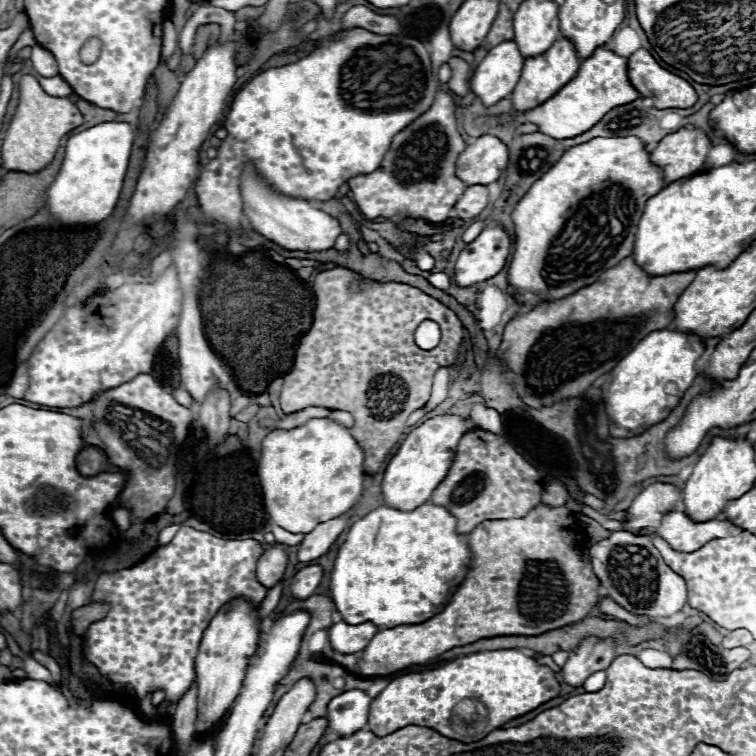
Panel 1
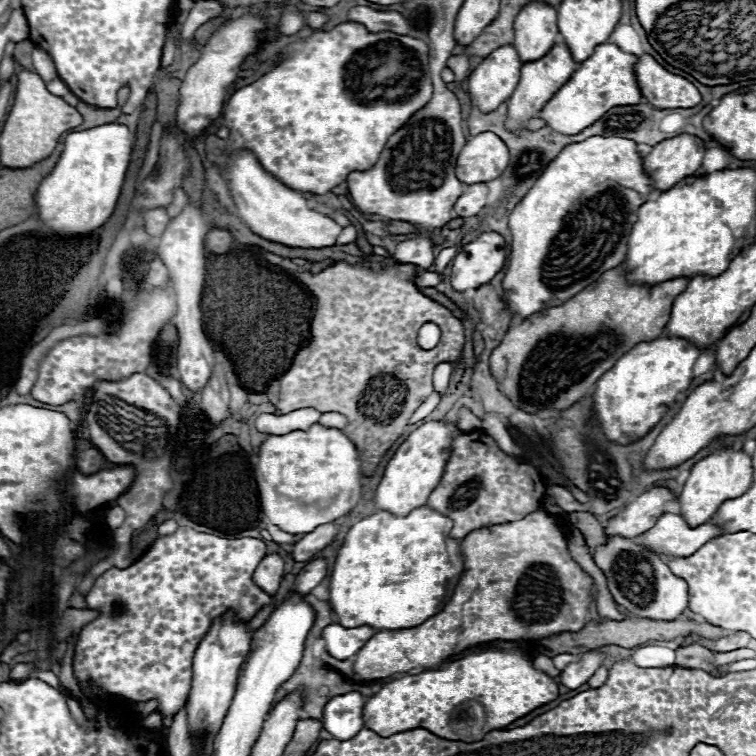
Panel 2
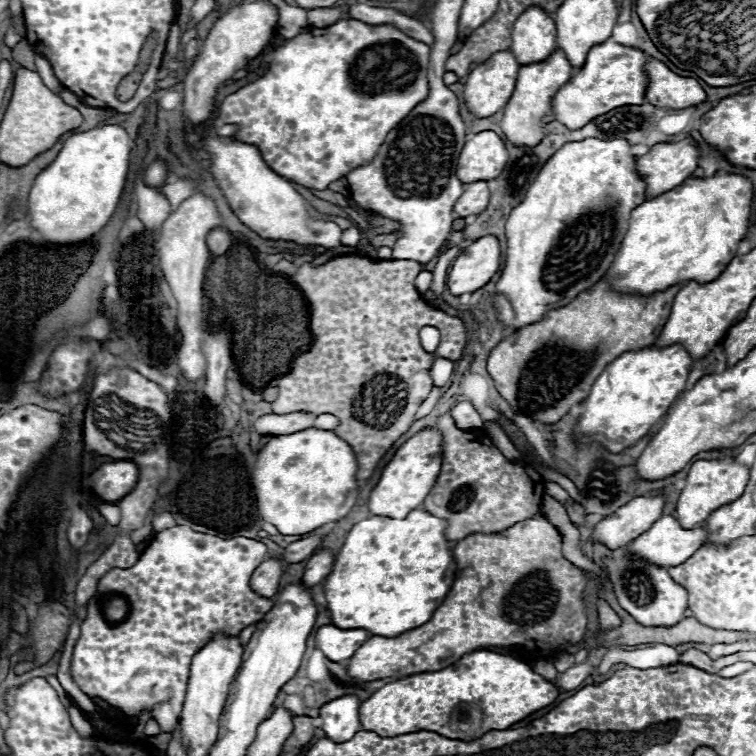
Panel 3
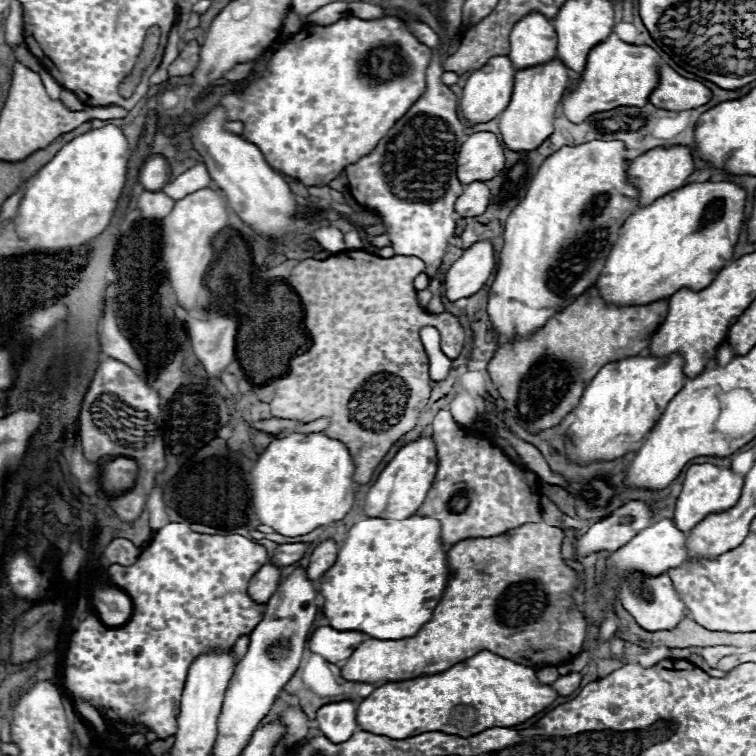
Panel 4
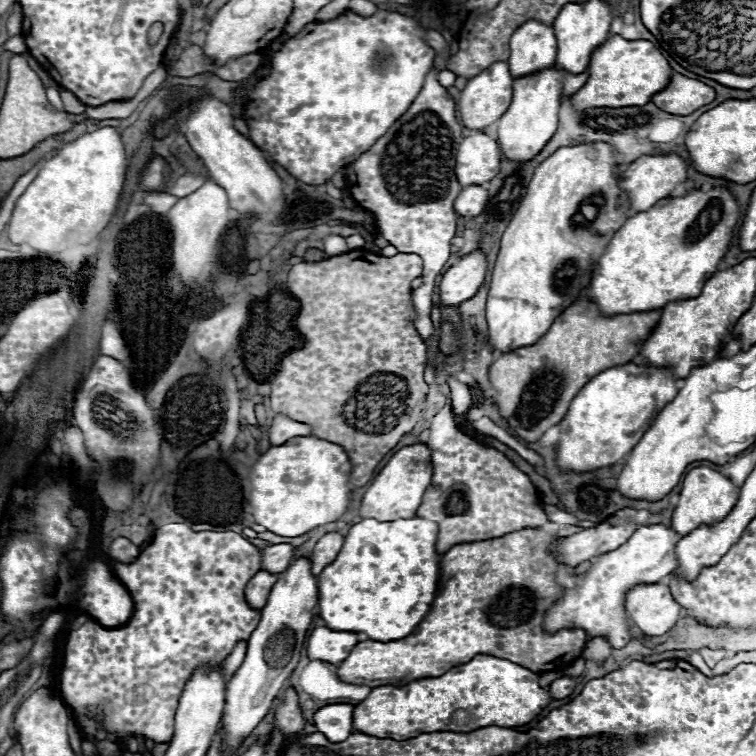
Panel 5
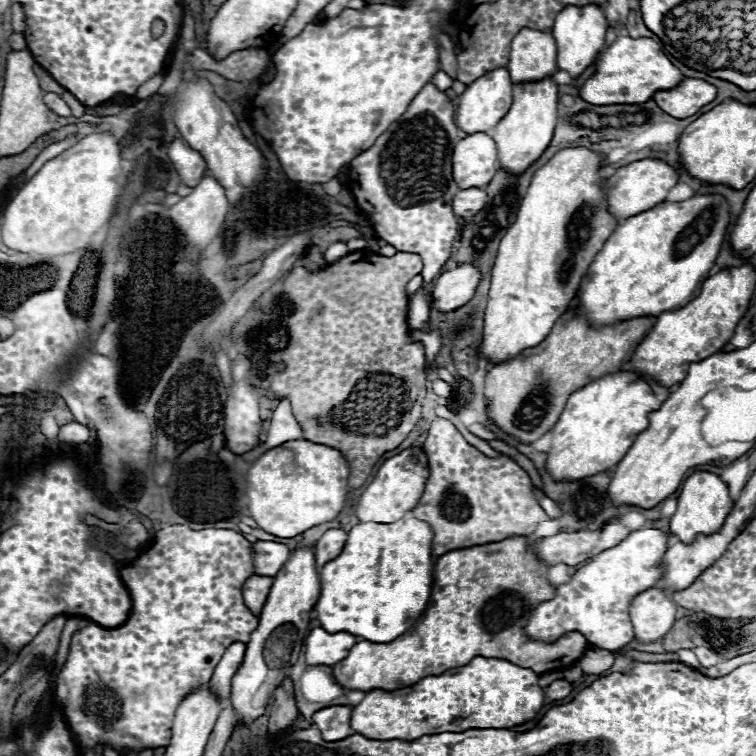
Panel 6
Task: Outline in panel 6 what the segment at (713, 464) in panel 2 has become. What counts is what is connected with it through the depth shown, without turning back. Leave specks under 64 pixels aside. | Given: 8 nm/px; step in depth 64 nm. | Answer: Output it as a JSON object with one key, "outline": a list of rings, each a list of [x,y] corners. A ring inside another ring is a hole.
{"outline":[[[696,472],[682,484],[682,490],[678,496],[678,510],[670,518],[670,534],[678,536],[680,542],[684,544],[694,542],[698,534],[714,534],[722,528],[732,506],[734,502],[728,494],[728,486],[720,480],[720,476],[712,472]]]}

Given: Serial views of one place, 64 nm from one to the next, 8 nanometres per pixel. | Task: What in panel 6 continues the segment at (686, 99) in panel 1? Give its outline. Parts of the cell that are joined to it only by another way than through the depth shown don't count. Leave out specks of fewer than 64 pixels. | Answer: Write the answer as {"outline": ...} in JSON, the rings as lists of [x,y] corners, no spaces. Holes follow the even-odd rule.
{"outline":[[[684,78],[676,88],[654,94],[654,102],[674,118],[688,118],[714,98],[716,88],[698,78]]]}

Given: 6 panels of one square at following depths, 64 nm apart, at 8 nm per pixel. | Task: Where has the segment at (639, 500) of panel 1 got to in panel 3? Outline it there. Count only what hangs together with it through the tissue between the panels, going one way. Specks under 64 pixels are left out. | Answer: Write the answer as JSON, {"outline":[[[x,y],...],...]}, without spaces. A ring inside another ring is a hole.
{"outline":[[[664,496],[652,498],[634,498],[626,506],[618,508],[612,516],[598,522],[590,534],[590,542],[600,542],[612,550],[618,546],[626,546],[638,534],[646,532],[660,516],[664,508]]]}

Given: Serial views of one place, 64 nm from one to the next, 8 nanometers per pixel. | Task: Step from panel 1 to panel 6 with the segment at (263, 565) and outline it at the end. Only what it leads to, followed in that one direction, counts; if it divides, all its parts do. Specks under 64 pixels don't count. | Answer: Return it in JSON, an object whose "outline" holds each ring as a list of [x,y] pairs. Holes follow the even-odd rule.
{"outline":[[[252,576],[246,580],[242,594],[246,606],[254,616],[258,616],[258,610],[262,610],[262,602],[266,602],[266,594],[270,592],[270,586],[272,586],[272,578],[268,576]]]}

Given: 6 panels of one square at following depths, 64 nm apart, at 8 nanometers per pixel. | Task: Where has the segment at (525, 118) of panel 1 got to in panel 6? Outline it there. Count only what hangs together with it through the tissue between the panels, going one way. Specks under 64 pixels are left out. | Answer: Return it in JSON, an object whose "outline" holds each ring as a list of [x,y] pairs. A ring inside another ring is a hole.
{"outline":[[[618,36],[614,44],[604,50],[598,58],[596,72],[592,78],[586,80],[586,84],[580,90],[580,96],[598,106],[610,106],[610,104],[638,104],[648,102],[658,90],[670,90],[678,86],[686,78],[660,50],[660,46],[652,38],[630,38],[630,36]]]}

